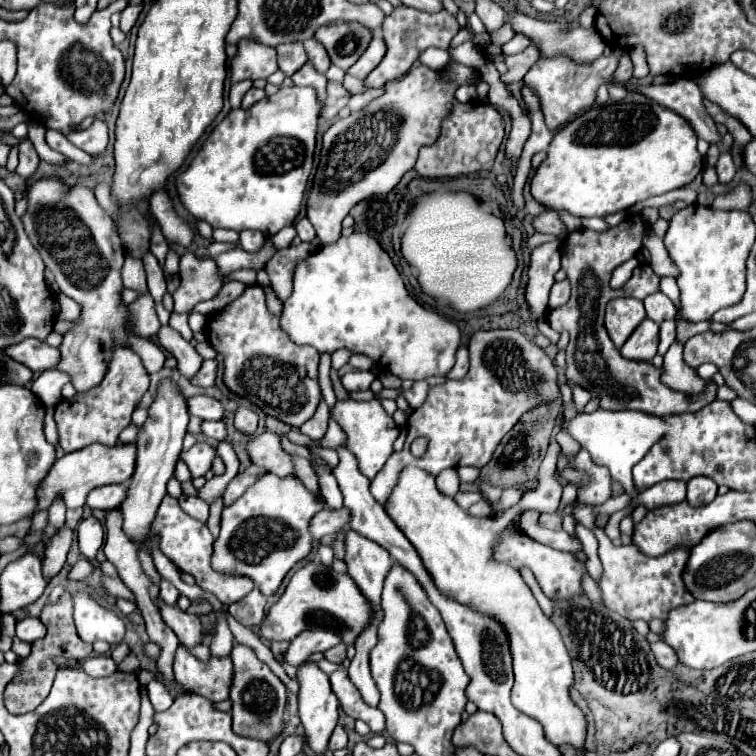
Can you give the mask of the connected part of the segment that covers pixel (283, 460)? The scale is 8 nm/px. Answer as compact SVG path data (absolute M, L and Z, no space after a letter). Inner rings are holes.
M264 432L256 438L252 438L248 442L248 452L254 464L264 466L268 472L286 478L288 474L296 474L294 472L294 462L292 456L282 448L280 438L276 434Z

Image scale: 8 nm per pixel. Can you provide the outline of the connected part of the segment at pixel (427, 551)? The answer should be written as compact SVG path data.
M551 439L538 471L538 487L525 492L516 506L503 512L502 518L472 518L452 498L440 494L434 476L420 468L402 470L396 490L384 508L404 536L412 542L424 562L424 568L442 594L478 610L480 614L486 614L488 618L496 618L496 622L508 630L516 676L512 704L520 712L536 718L544 726L544 734L552 744L572 744L582 750L586 738L586 718L572 702L568 692L574 682L574 674L562 636L558 628L544 616L520 574L512 566L496 562L494 558L494 548L500 544L500 536L510 518L528 509L541 513L558 509L563 487L554 478L554 473L560 450L557 441Z

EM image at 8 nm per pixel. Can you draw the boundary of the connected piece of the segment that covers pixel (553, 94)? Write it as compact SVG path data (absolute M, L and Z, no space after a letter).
M614 50L610 56L602 56L590 66L580 66L570 58L546 58L546 60L540 58L528 70L528 74L524 76L524 84L528 84L528 88L540 98L540 110L550 130L562 128L572 116L576 116L584 108L590 108L594 104L598 86L604 84L610 74L614 74L620 54L624 54L624 50Z

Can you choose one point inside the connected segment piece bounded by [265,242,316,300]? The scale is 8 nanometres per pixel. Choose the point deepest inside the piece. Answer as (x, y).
(279, 269)

